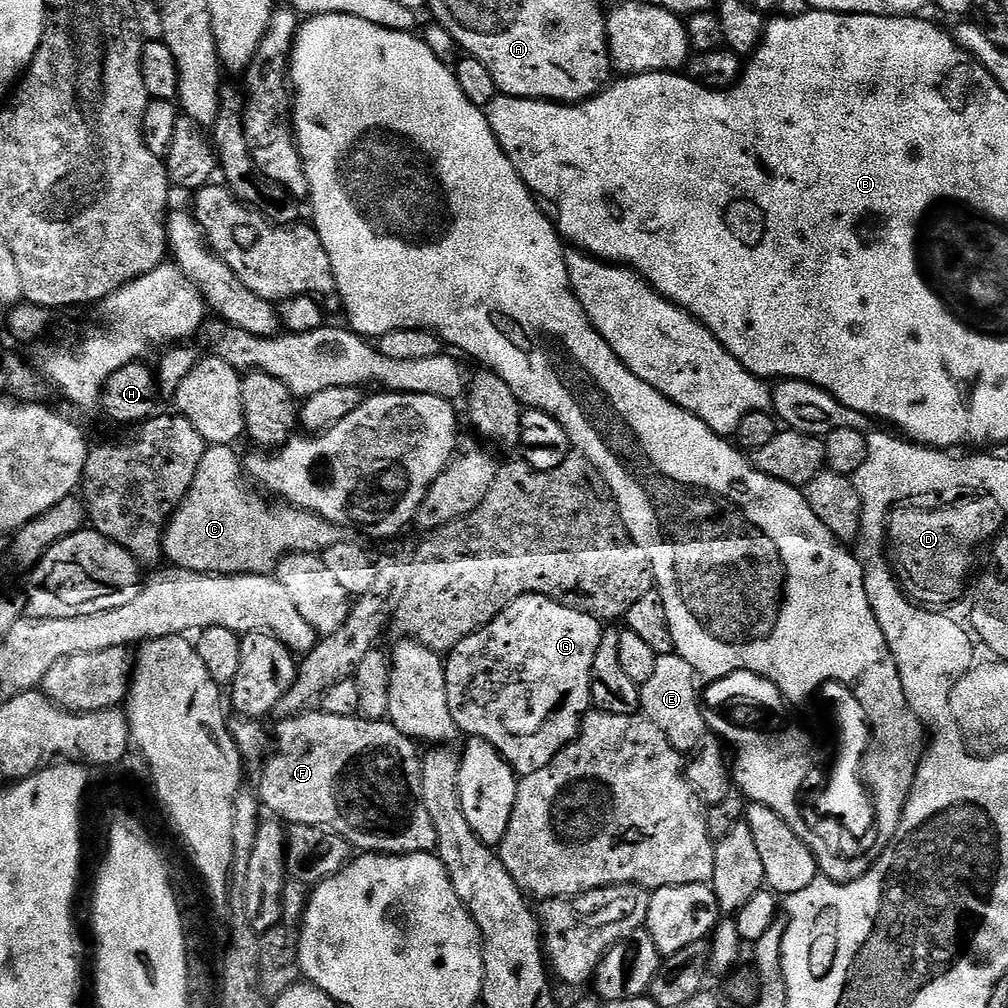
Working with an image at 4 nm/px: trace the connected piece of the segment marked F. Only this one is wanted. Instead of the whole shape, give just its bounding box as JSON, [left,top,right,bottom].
[258,710,438,856]

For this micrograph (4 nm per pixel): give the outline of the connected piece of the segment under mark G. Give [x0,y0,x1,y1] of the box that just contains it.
[444,596,602,777]

